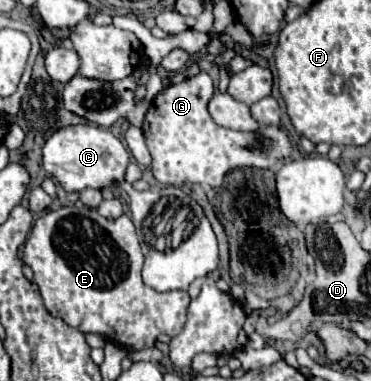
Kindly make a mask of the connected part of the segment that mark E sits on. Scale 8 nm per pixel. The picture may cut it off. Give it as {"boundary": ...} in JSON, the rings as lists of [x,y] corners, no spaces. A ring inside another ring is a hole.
{"boundary":[[[63,206],[59,210],[49,210],[35,220],[33,230],[23,248],[23,262],[33,270],[33,280],[37,282],[45,308],[55,316],[65,320],[69,326],[81,332],[95,332],[115,340],[123,348],[151,348],[159,334],[175,336],[183,330],[185,312],[189,306],[189,294],[183,290],[175,292],[155,292],[141,282],[143,254],[135,234],[135,226],[127,214],[109,220],[97,210],[87,206]]]}

